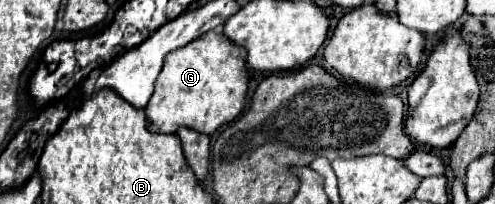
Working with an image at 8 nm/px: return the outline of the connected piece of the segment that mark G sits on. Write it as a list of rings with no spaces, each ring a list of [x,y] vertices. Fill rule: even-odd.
[[[220,31],[204,33],[166,57],[154,83],[154,93],[146,105],[150,129],[158,133],[176,133],[176,129],[184,125],[210,135],[244,111],[248,83],[250,69],[246,65],[246,49],[232,43]]]

